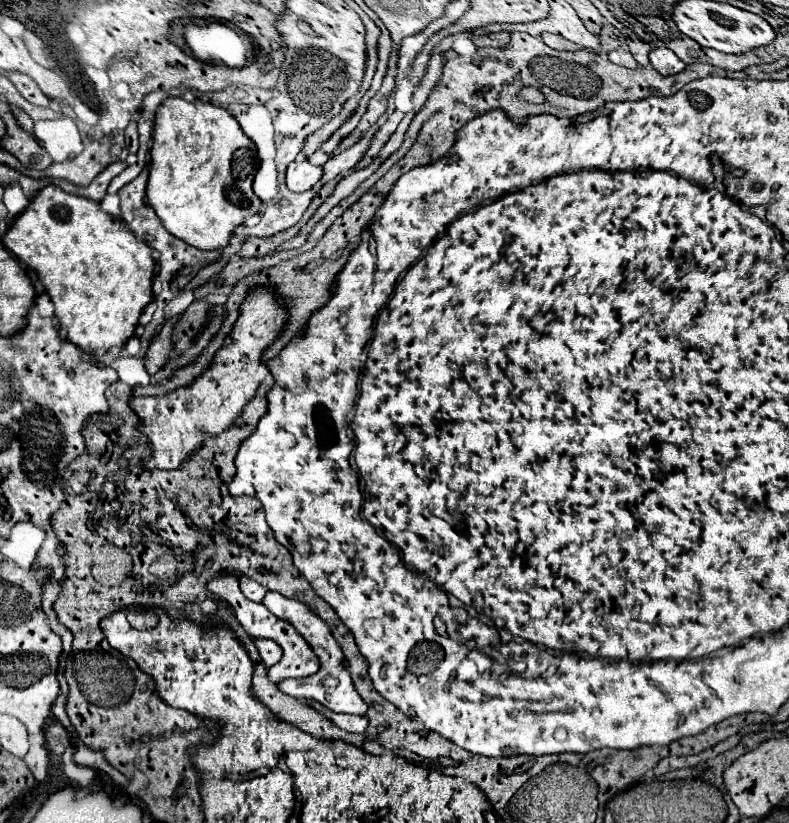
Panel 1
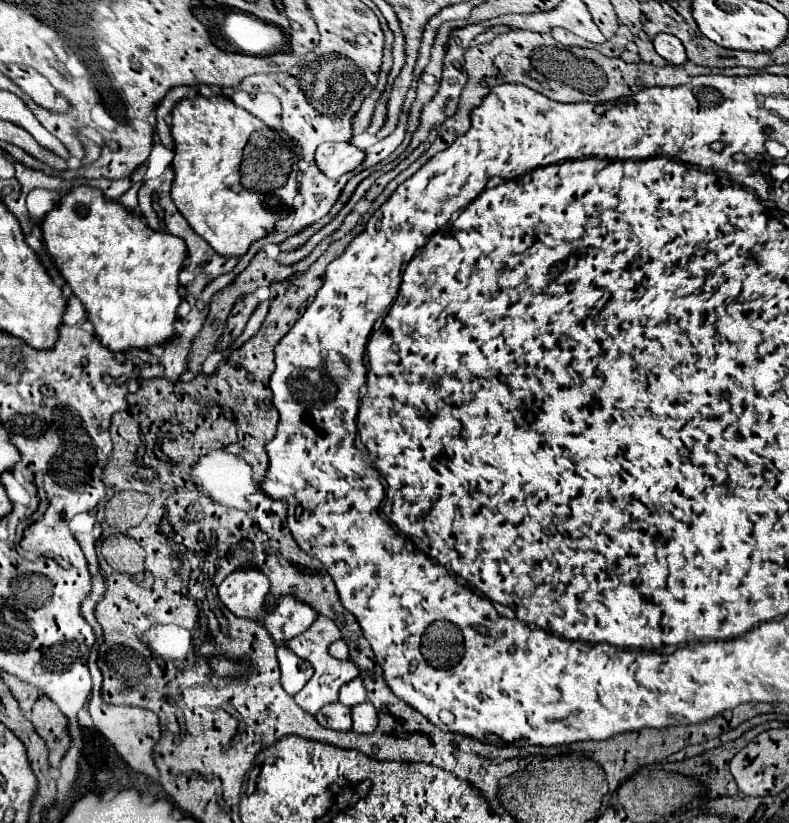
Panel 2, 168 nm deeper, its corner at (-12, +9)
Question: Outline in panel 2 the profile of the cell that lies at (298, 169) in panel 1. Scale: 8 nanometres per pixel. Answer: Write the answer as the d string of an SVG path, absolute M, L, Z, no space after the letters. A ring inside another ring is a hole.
M322 143L314 153L316 167L330 179L350 173L364 159L364 153L348 143Z

